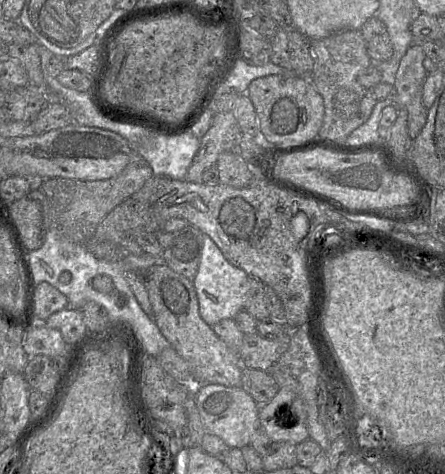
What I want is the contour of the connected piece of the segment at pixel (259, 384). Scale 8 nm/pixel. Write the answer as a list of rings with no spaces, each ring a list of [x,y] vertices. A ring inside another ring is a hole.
[[[243,367],[241,387],[259,406],[271,401],[280,389],[271,372],[247,367]]]

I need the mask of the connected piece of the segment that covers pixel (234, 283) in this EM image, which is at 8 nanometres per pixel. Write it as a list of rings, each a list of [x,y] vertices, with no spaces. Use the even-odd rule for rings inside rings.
[[[203,233],[203,249],[197,274],[193,280],[197,294],[199,313],[211,327],[224,319],[234,319],[244,309],[251,277],[231,264],[214,241]]]

